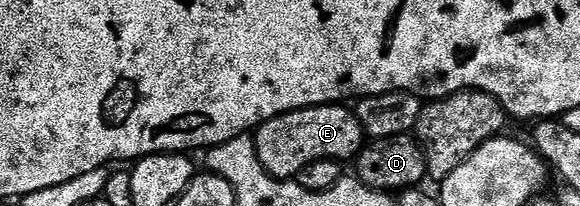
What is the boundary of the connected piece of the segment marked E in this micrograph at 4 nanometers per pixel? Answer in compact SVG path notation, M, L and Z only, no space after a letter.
M344 104L292 110L289 114L263 122L255 131L254 137L258 160L272 177L281 180L295 179L298 171L306 164L314 164L314 160L355 159L366 145L366 135L356 118L355 109Z

